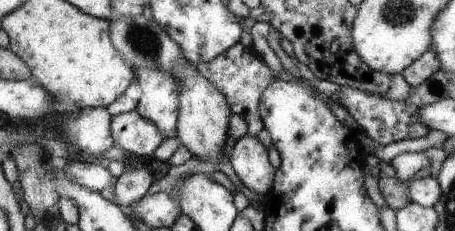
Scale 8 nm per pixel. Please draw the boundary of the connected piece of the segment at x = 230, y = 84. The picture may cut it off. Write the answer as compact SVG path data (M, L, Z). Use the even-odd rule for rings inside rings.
M236 43L230 50L219 54L217 58L200 64L198 69L201 75L206 76L226 96L230 110L247 120L248 133L257 136L265 127L265 121L261 116L262 95L266 91L266 87L273 81L272 79L276 78L267 64L261 61L261 57L253 45L245 47L241 43Z

